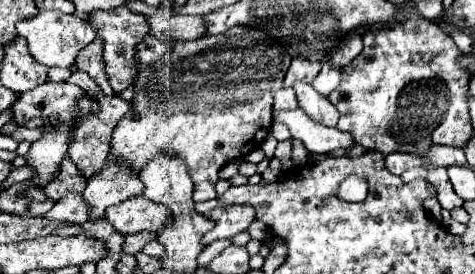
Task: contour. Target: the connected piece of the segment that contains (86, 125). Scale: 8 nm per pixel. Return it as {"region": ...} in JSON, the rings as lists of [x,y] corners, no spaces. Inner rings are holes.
{"region":[[[81,70],[72,72],[66,82],[81,86],[81,88],[97,102],[97,106],[99,106],[99,110],[97,110],[95,114],[89,114],[87,118],[79,120],[79,122],[73,126],[71,136],[69,136],[69,140],[71,140],[71,142],[69,142],[69,156],[71,156],[71,160],[75,162],[75,166],[83,172],[83,176],[89,178],[95,170],[99,170],[99,168],[103,166],[103,162],[105,162],[105,158],[107,158],[107,154],[109,154],[109,150],[111,150],[111,134],[113,134],[117,122],[119,122],[127,112],[131,112],[131,102],[119,98],[117,94],[113,94],[113,96],[103,94],[103,90],[99,88],[97,83],[93,82],[93,79]]]}

